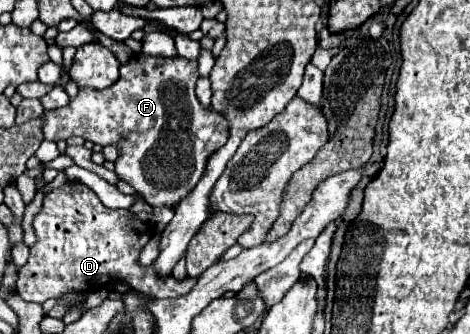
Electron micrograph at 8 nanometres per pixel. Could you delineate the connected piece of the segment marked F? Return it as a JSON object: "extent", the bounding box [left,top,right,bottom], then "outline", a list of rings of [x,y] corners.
{"extent":[41,57,227,207],"outline":[[[137,57],[121,65],[119,79],[101,91],[83,89],[61,109],[41,115],[43,135],[49,141],[83,137],[97,145],[115,145],[119,159],[115,173],[141,193],[149,205],[175,207],[203,175],[207,155],[227,141],[223,117],[203,109],[195,97],[197,61],[183,57]]]}

